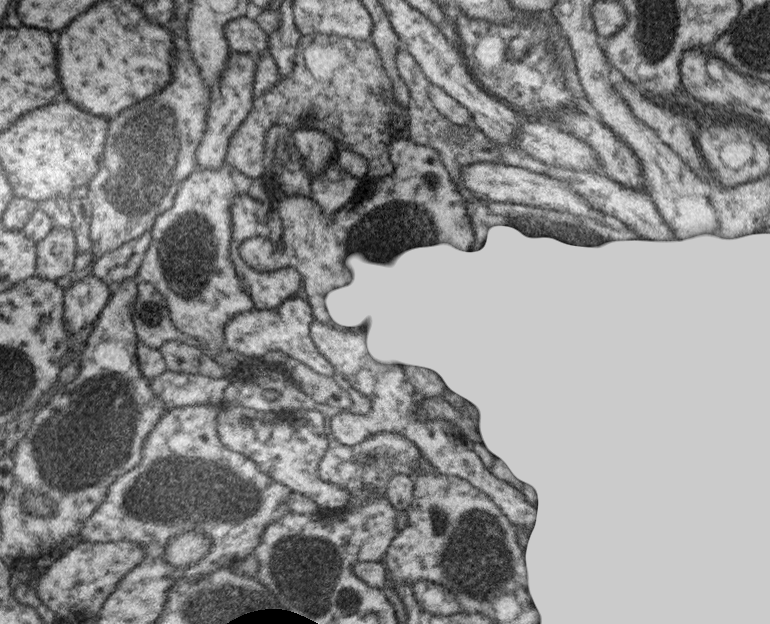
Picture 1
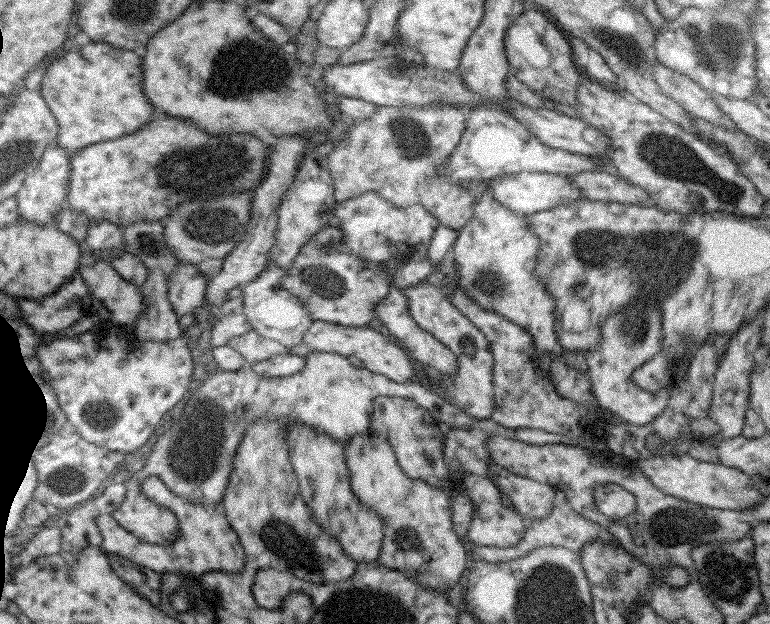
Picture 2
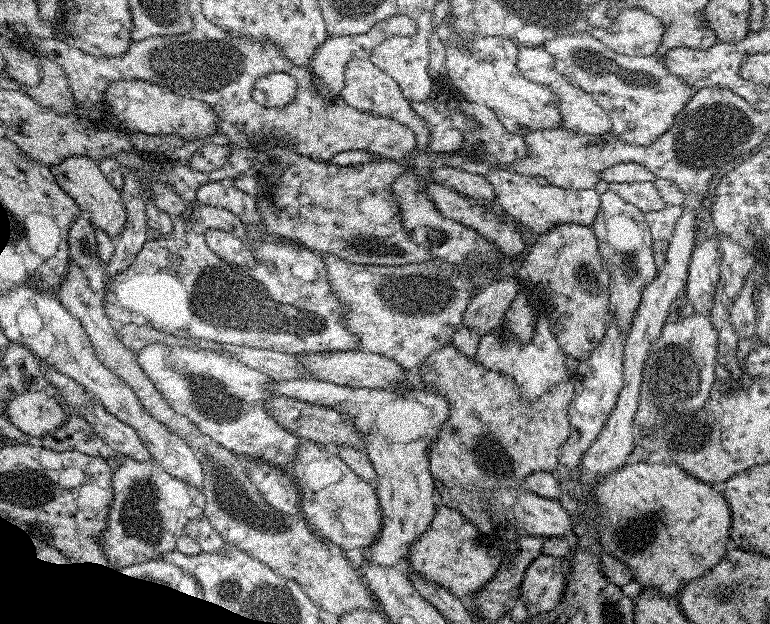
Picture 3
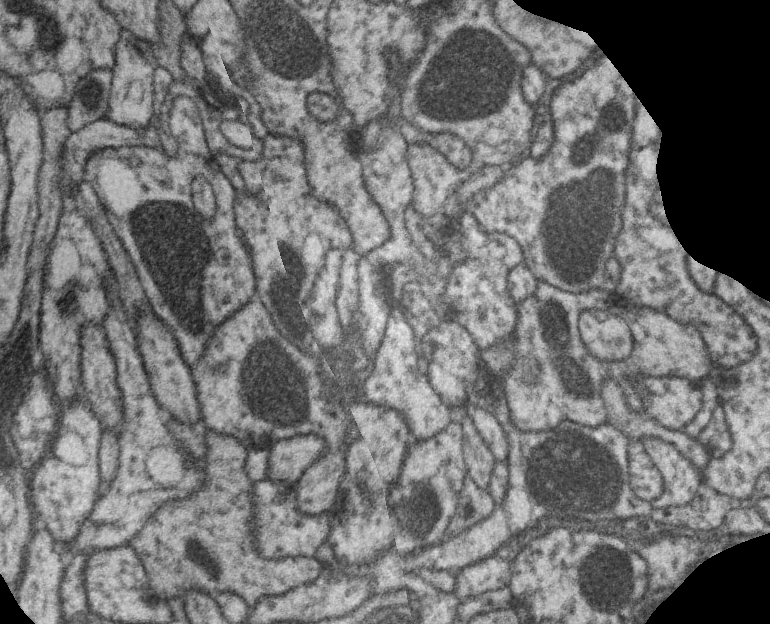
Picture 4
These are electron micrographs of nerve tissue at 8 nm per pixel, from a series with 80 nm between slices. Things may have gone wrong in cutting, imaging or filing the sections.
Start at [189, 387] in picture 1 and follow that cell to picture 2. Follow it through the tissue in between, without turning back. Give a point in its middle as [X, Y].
[288, 364]

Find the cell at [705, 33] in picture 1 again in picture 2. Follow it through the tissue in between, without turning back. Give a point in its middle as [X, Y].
[712, 50]

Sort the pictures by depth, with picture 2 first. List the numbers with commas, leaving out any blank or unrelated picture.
2, 3, 4, 1

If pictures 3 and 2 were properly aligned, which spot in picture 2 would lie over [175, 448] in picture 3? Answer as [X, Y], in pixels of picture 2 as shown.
[699, 113]

